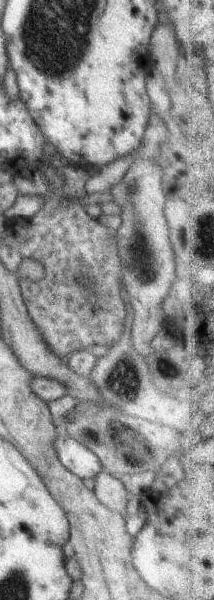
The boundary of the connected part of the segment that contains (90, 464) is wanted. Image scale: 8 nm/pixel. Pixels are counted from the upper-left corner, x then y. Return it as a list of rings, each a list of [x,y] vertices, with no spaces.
[[[63,430],[58,432],[55,449],[61,463],[82,480],[95,478],[102,471],[98,457],[86,446],[70,438]]]

